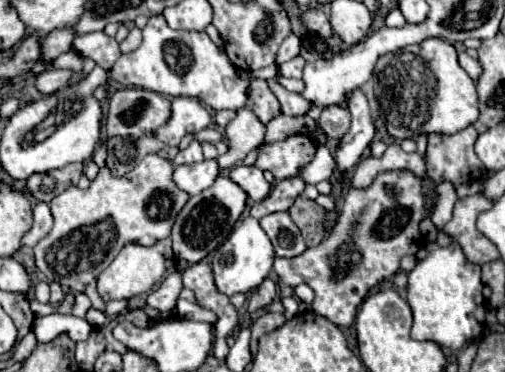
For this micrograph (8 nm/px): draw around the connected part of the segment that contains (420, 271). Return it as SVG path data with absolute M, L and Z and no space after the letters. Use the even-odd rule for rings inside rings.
M427 242L427 258L409 272L407 302L413 310L411 336L415 340L433 340L439 346L459 350L483 332L483 314L488 300L481 296L481 268L471 264L457 244L447 248Z

